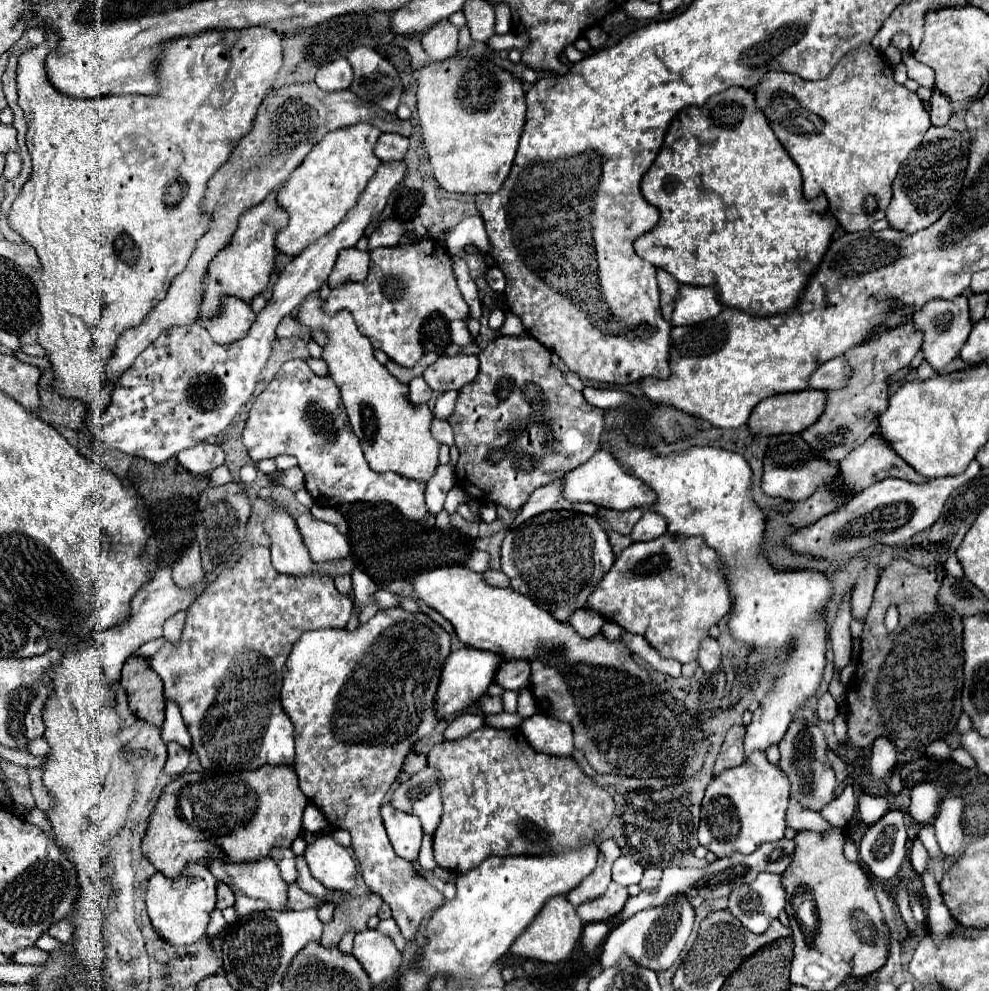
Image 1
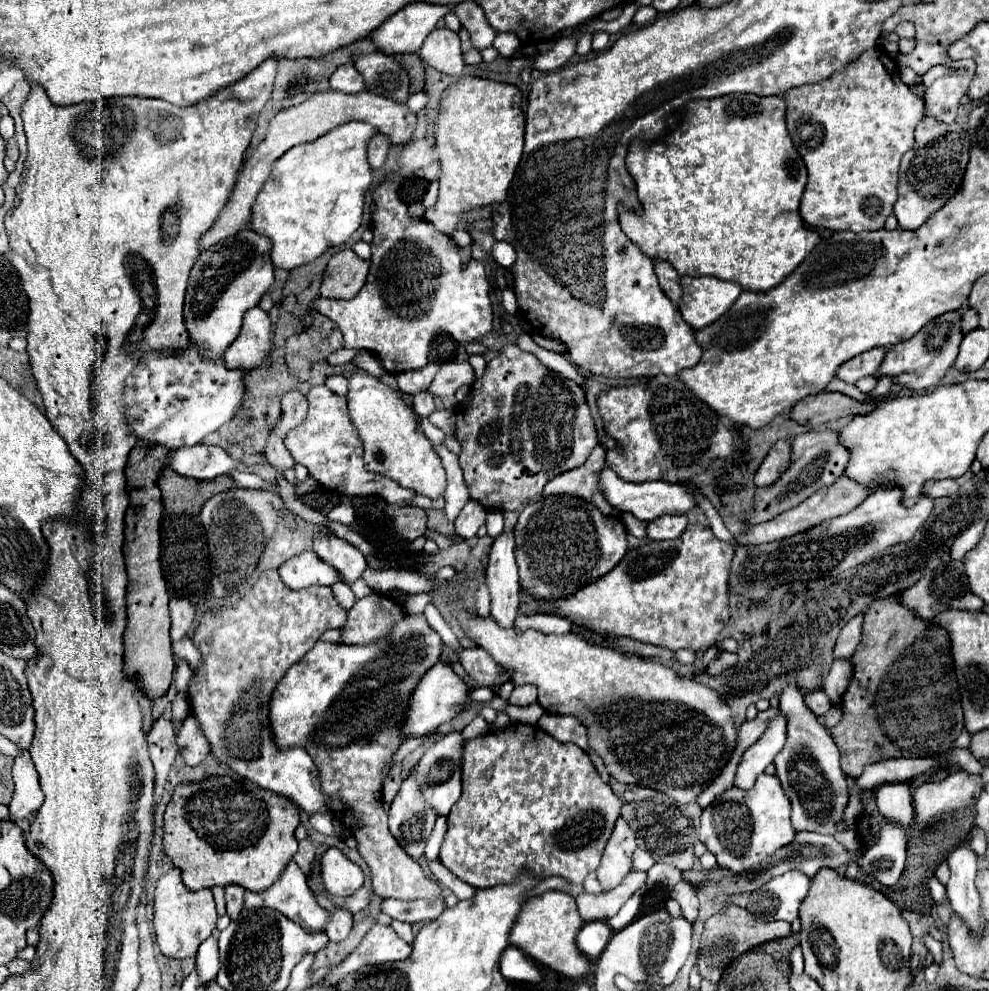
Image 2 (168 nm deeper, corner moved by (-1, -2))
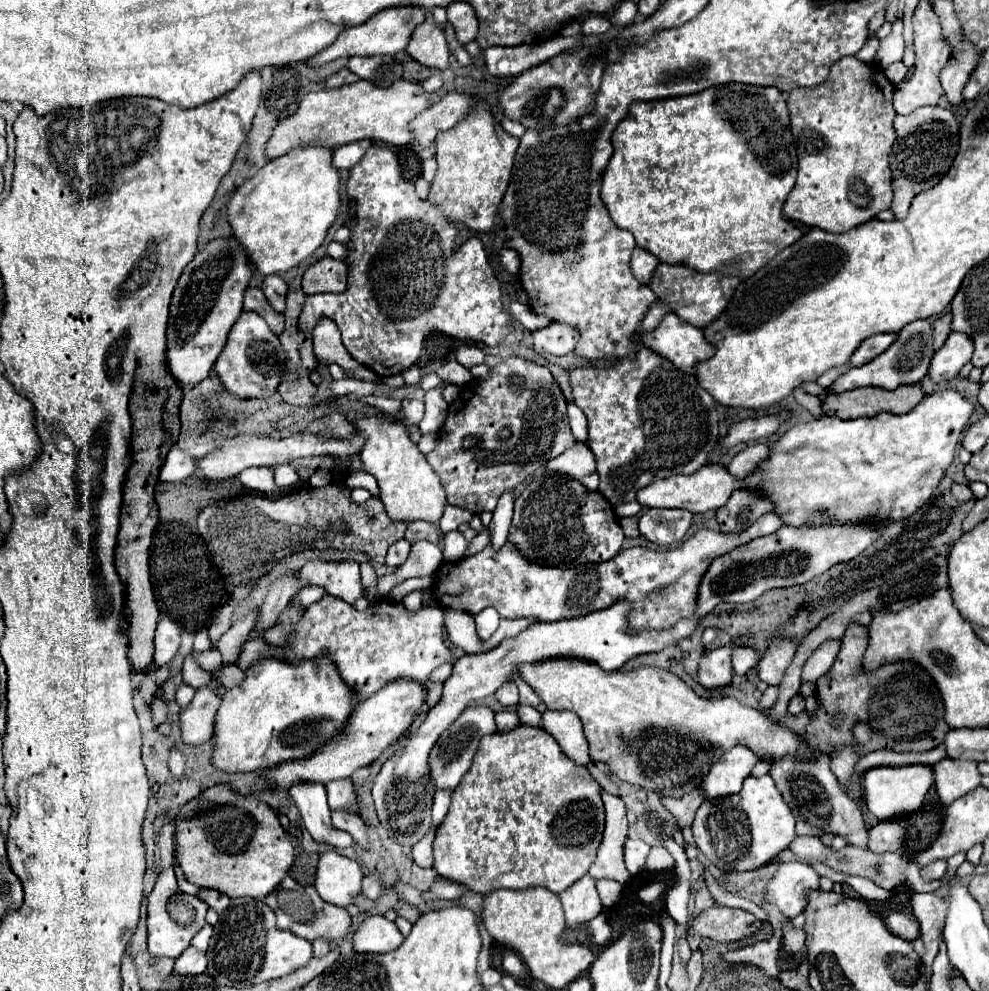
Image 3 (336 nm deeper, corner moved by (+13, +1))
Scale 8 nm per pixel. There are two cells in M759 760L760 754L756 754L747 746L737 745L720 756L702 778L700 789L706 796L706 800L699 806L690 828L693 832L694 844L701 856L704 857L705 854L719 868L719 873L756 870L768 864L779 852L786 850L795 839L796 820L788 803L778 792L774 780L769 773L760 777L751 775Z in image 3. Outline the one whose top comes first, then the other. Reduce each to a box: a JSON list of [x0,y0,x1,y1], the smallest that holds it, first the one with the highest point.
[[700,745,760,800],[691,773,796,873]]

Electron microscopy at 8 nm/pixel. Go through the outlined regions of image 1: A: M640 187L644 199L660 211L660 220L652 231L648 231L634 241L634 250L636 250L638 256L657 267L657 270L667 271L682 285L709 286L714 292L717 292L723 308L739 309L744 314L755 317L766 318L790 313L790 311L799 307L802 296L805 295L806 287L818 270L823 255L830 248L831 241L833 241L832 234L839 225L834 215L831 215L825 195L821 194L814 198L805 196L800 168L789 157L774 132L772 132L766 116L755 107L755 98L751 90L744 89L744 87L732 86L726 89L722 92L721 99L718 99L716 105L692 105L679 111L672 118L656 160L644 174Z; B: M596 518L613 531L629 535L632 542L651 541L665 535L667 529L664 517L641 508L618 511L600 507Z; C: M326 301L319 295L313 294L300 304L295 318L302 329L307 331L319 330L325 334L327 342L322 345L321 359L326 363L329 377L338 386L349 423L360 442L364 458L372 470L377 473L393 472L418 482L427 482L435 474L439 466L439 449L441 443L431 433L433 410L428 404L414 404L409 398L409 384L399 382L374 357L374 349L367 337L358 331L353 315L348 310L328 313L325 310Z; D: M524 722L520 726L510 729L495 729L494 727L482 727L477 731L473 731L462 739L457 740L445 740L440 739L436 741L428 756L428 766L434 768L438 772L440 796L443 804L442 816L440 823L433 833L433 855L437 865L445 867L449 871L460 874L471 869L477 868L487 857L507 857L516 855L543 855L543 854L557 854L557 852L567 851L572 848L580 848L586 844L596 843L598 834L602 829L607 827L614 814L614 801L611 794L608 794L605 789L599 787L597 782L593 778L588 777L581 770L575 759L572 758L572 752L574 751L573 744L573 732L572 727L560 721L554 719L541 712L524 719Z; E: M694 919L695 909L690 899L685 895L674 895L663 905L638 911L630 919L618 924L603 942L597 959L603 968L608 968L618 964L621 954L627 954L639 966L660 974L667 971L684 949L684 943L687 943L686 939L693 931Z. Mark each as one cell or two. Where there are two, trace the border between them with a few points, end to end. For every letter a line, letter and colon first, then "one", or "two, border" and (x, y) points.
A: one
B: two, border (644, 509), (636, 522), (629, 534)
C: one
D: two, border (519, 727), (527, 742), (539, 752), (555, 756), (571, 756)
E: one

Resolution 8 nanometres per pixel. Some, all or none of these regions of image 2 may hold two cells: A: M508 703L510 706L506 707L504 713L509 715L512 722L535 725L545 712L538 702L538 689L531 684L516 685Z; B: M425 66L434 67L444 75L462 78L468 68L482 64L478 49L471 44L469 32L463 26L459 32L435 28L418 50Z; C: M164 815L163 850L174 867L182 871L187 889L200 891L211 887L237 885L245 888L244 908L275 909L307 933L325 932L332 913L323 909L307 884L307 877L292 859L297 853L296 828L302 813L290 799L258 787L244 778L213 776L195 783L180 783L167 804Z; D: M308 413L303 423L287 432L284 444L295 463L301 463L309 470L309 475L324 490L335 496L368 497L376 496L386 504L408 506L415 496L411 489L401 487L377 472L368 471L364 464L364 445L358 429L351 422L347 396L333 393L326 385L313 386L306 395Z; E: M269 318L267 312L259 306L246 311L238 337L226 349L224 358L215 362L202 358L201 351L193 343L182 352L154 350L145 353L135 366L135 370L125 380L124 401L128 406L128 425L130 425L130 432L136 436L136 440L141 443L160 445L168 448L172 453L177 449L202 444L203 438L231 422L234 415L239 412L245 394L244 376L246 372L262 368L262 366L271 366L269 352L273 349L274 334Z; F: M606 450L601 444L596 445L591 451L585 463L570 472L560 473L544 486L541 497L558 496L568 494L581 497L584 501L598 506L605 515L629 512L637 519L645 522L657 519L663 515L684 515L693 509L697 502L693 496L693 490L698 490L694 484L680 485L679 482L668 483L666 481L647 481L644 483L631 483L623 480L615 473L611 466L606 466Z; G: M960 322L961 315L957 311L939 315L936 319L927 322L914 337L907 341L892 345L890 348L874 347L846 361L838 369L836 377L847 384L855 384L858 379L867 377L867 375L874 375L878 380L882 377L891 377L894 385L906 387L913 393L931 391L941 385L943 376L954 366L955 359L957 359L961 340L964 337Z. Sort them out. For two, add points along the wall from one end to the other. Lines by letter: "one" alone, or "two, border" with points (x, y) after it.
A: two, border (537, 702), (535, 701), (524, 706), (510, 705)
B: two, border (458, 32), (461, 54), (467, 68)
C: two, border (292, 860), (284, 868), (280, 877), (267, 888), (259, 892), (245, 890)
D: one
E: two, border (224, 358), (223, 362), (228, 368), (238, 368), (245, 372)
F: two, border (605, 465), (599, 472), (599, 489), (604, 497), (620, 512)
G: two, border (888, 348), (881, 361), (874, 374)

